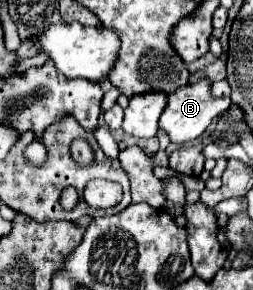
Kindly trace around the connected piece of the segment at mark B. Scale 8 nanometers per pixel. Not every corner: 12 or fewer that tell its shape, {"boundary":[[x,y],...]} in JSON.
{"boundary":[[200,78],[168,96],[160,128],[174,144],[196,140],[230,97]]}

